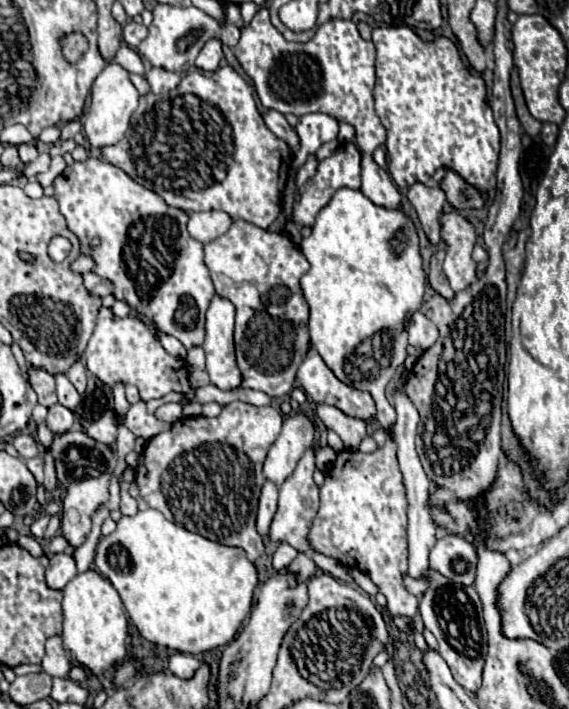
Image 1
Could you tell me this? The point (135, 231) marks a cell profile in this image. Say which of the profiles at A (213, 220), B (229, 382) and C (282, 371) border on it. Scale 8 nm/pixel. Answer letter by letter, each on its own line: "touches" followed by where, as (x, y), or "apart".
A: touches (189, 232)
B: touches (205, 319)
C: touches (208, 270)

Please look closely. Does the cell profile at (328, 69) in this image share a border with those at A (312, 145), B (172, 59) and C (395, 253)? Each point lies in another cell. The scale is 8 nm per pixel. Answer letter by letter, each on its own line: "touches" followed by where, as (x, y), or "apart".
A: touches (322, 113)
B: touches (234, 25)
C: touches (376, 203)

